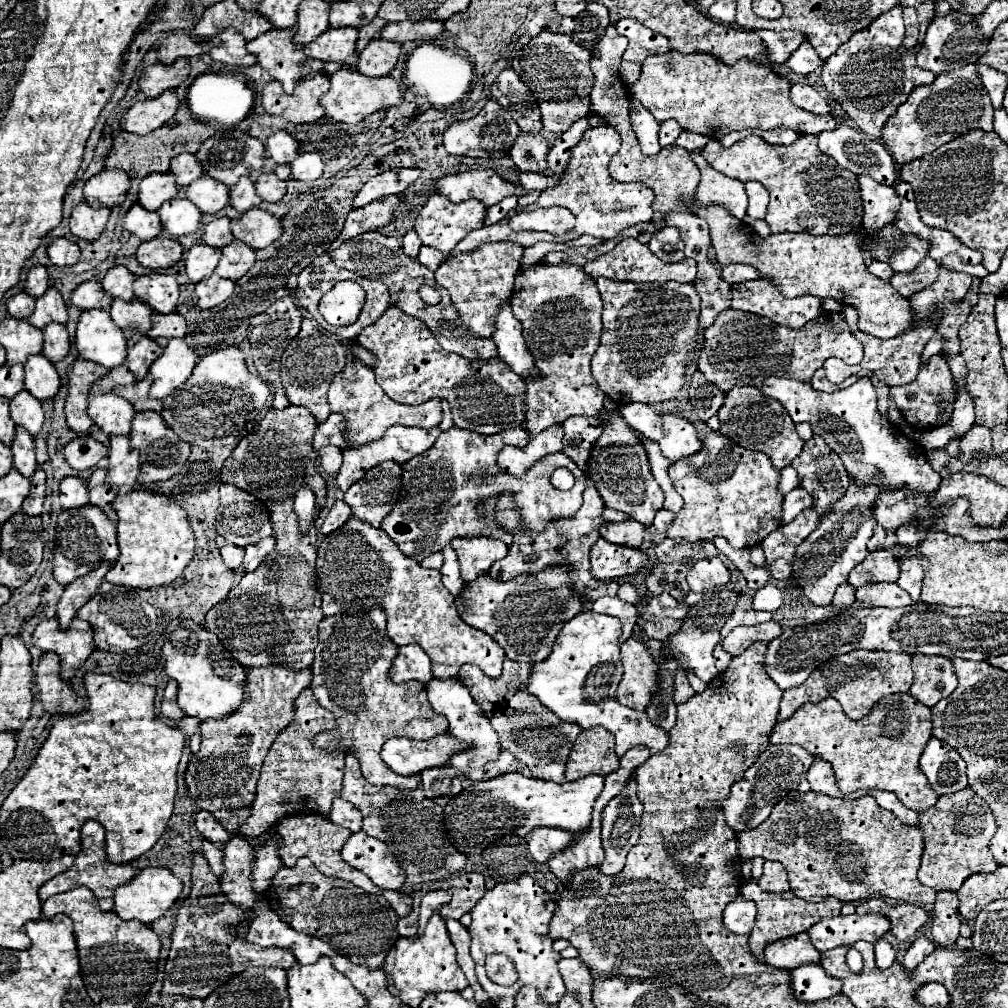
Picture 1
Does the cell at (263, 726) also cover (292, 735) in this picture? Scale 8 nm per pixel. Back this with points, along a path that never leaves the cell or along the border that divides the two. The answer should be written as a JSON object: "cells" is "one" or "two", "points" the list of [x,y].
{"cells":"two","points":[[251,806],[255,799],[260,771],[272,743],[294,720],[294,701],[296,701],[302,691],[311,687]]}

